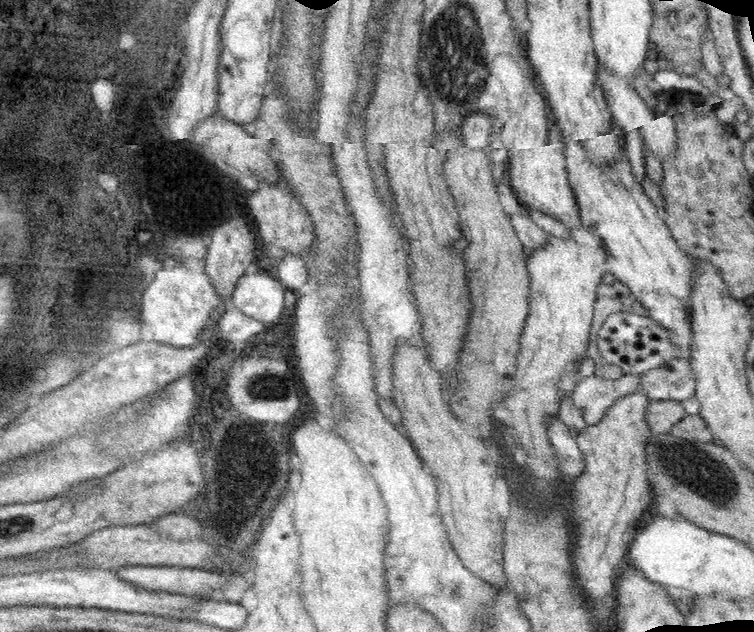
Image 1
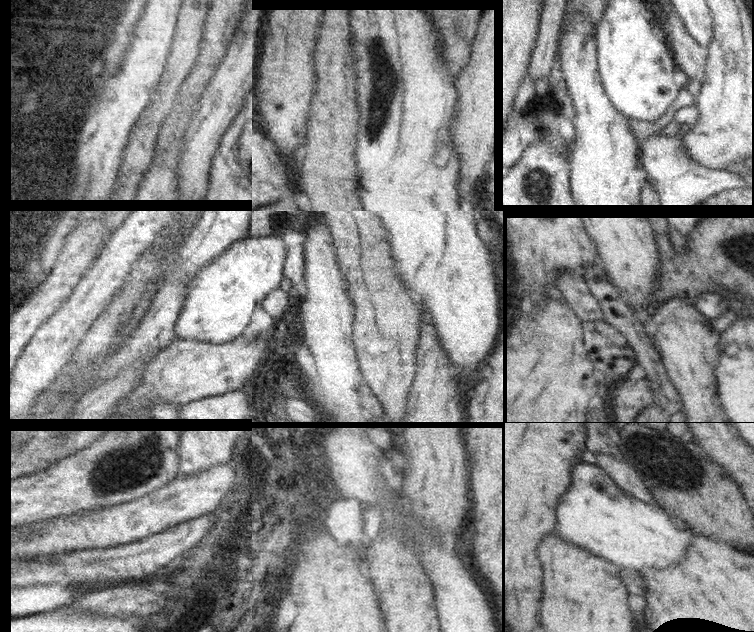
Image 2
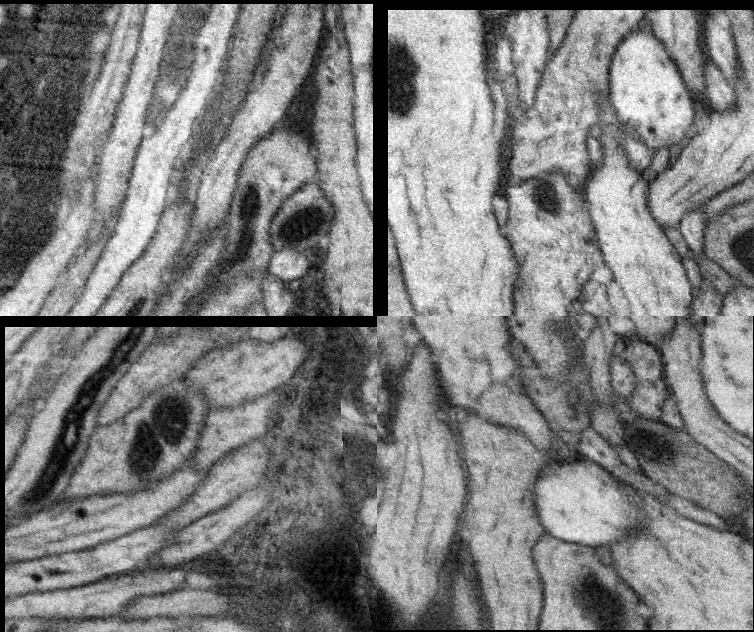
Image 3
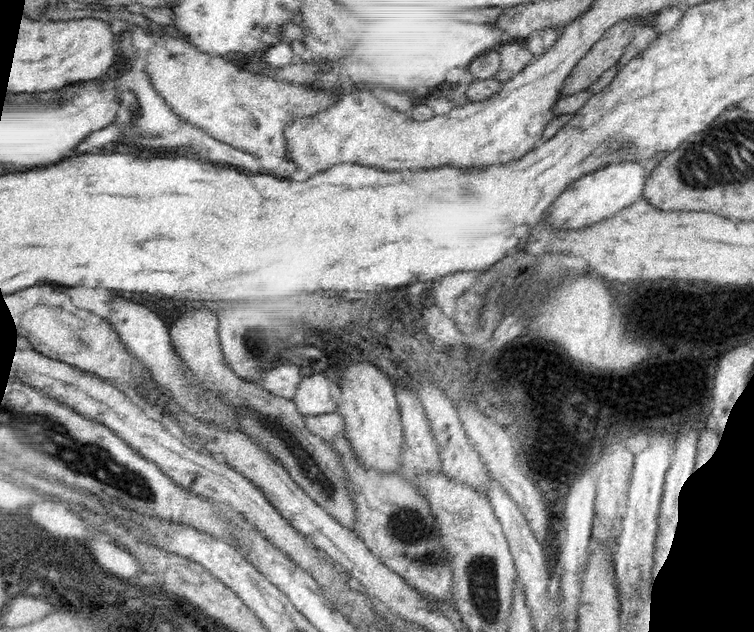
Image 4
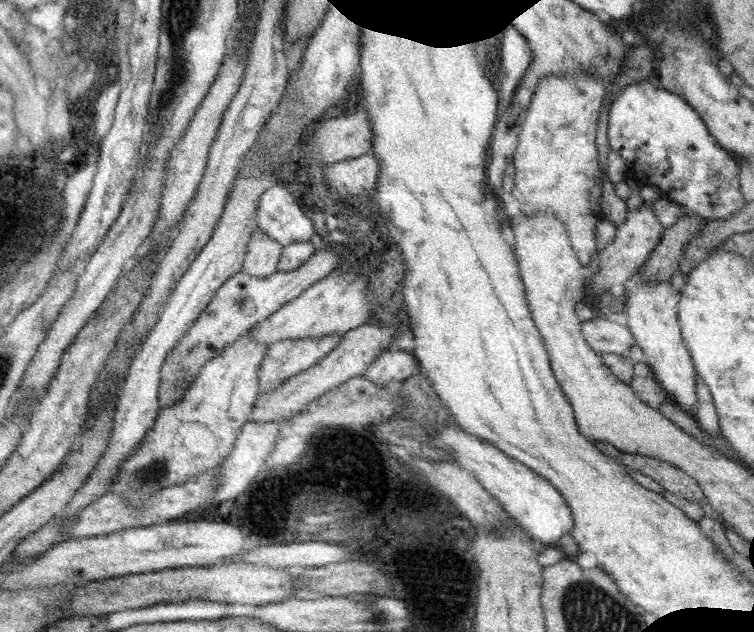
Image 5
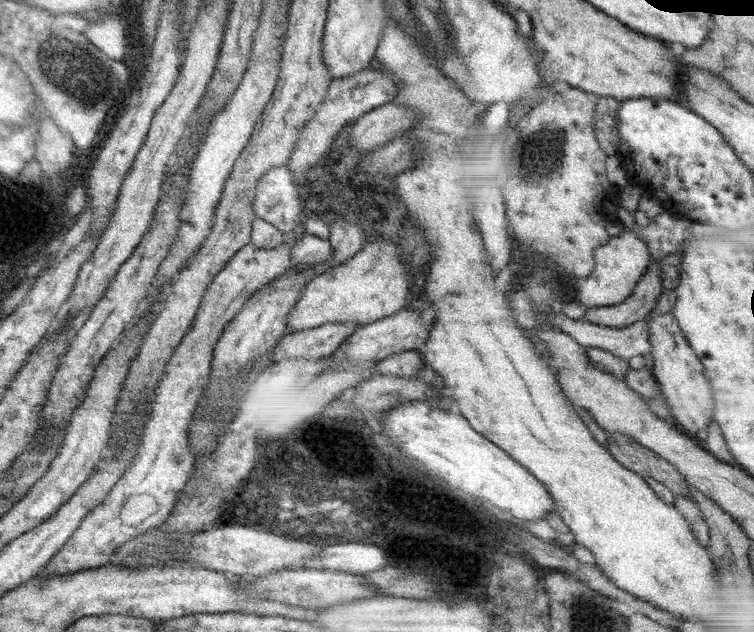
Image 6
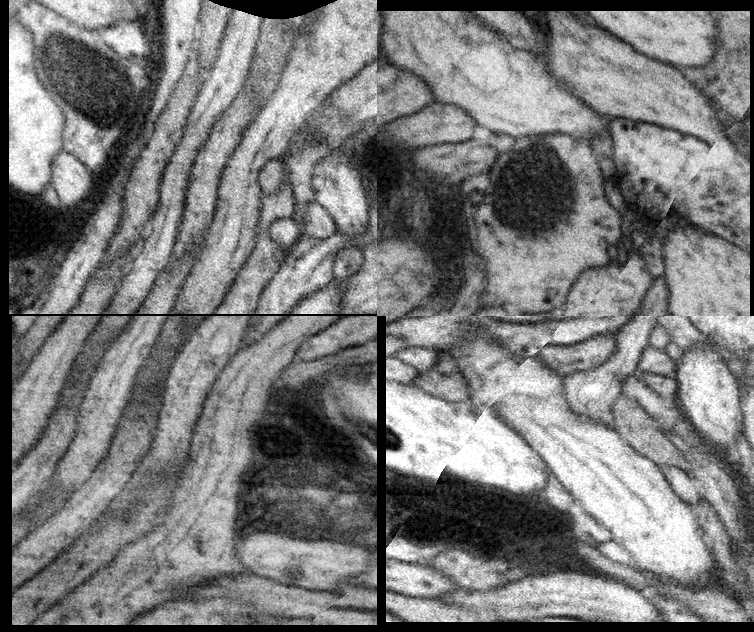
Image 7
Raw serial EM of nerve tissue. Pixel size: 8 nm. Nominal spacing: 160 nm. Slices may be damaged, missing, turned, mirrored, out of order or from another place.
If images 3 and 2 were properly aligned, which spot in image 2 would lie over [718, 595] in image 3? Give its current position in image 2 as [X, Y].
[722, 608]

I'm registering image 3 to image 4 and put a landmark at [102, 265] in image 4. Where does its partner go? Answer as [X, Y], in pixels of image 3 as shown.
[366, 30]

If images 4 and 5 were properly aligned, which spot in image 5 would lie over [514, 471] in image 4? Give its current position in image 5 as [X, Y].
[253, 482]

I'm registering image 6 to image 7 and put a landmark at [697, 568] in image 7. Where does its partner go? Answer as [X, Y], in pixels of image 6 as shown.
[682, 585]

